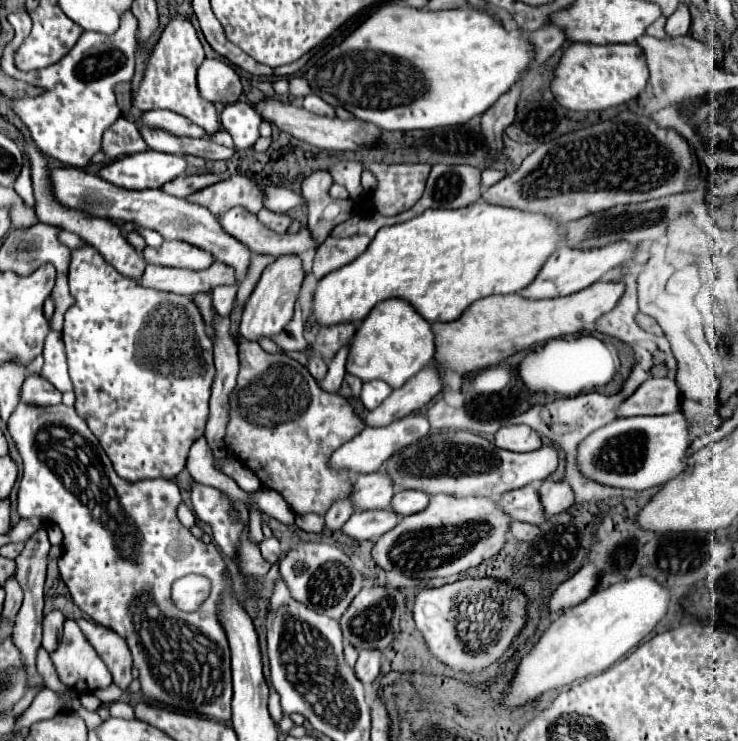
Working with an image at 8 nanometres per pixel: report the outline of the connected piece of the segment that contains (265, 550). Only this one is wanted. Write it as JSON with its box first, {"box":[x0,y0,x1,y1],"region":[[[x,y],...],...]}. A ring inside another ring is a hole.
{"box":[259,536,281,564],"region":[[[271,536],[271,538],[265,538],[265,540],[259,544],[259,548],[261,548],[261,554],[263,554],[263,558],[265,558],[267,562],[271,562],[271,564],[275,564],[275,562],[281,558],[279,540],[277,540],[275,536]]]}

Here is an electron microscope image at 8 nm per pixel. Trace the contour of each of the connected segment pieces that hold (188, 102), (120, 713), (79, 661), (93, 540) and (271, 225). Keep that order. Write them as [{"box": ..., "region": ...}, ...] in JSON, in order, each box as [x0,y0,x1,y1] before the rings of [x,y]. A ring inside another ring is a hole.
[{"box":[133,18,221,138],"region":[[[173,18],[161,32],[151,56],[147,58],[143,80],[137,88],[137,92],[133,94],[133,108],[141,110],[141,112],[155,110],[155,108],[171,110],[175,114],[189,118],[197,126],[201,126],[205,130],[207,138],[211,138],[215,132],[219,132],[221,122],[219,122],[219,114],[217,114],[215,106],[211,102],[205,102],[197,94],[195,74],[203,60],[205,60],[205,52],[203,52],[203,46],[197,38],[193,24],[187,18]]]},{"box":[109,702,133,720],"region":[[[113,702],[113,704],[109,704],[109,714],[117,716],[117,718],[131,720],[133,718],[133,708],[127,702]]]},{"box":[51,620,111,692],"region":[[[65,620],[59,648],[51,654],[57,674],[65,686],[77,692],[93,692],[111,684],[111,674],[105,662],[81,636],[77,622]]]},{"box":[7,406,231,722],"region":[[[17,406],[17,410],[11,414],[9,422],[7,422],[7,430],[21,454],[23,460],[23,476],[19,482],[19,494],[17,494],[17,512],[21,518],[45,518],[47,522],[55,522],[61,532],[63,532],[63,556],[59,558],[59,574],[61,580],[65,582],[65,586],[69,588],[69,594],[73,598],[73,602],[81,608],[81,612],[85,612],[87,616],[91,616],[93,620],[101,622],[103,626],[109,626],[111,630],[115,630],[119,636],[123,636],[127,640],[127,646],[133,654],[133,662],[135,666],[141,670],[141,682],[145,682],[145,696],[147,700],[157,700],[169,706],[175,706],[177,710],[183,710],[187,714],[197,714],[197,716],[207,716],[207,718],[215,718],[215,720],[223,720],[227,722],[231,718],[231,668],[229,668],[229,644],[225,638],[225,632],[221,630],[221,624],[217,622],[217,598],[221,588],[225,588],[225,578],[223,578],[223,570],[225,570],[225,560],[221,556],[221,552],[217,550],[215,544],[205,544],[203,540],[195,538],[177,518],[177,504],[181,502],[181,492],[175,480],[171,478],[155,478],[155,480],[141,480],[141,482],[127,482],[123,478],[119,478],[111,466],[111,460],[107,458],[107,454],[103,452],[99,440],[93,436],[93,432],[87,428],[87,422],[75,412],[75,408],[67,408],[67,406],[49,406],[45,410],[37,410],[35,406]],[[187,574],[199,574],[199,576],[207,576],[211,580],[211,594],[207,598],[207,604],[201,604],[199,610],[195,612],[181,612],[179,608],[175,608],[173,600],[169,598],[171,594],[171,584],[177,578],[183,578]],[[133,610],[141,612],[141,634],[137,630],[137,622],[135,622],[135,614]]]},{"box":[257,208,291,234],"region":[[[267,208],[259,210],[257,218],[261,220],[261,224],[265,224],[269,230],[273,230],[277,234],[285,234],[289,224],[291,224],[291,218],[287,214],[275,214],[275,212],[267,210]]]}]

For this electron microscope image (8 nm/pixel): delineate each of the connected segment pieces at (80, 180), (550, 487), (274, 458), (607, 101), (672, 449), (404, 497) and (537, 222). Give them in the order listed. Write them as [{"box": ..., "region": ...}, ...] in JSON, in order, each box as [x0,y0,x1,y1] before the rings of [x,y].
[{"box":[53,168,251,284],"region":[[[57,168],[53,170],[53,188],[57,192],[57,200],[69,208],[89,212],[101,218],[121,218],[125,222],[135,222],[139,226],[157,230],[165,240],[183,240],[201,250],[207,250],[217,262],[223,262],[235,270],[235,284],[241,284],[241,278],[247,276],[251,266],[251,250],[243,246],[233,236],[225,234],[221,226],[217,226],[217,218],[203,206],[195,202],[187,202],[181,198],[173,198],[161,190],[127,190],[113,186],[111,182],[73,168]]]},{"box":[541,480,575,516],"region":[[[545,480],[541,484],[541,502],[545,506],[545,512],[553,516],[571,508],[575,504],[575,494],[565,480],[559,480],[559,482]]]},{"box":[225,340,365,514],"region":[[[241,340],[239,360],[241,370],[231,398],[231,422],[225,444],[233,446],[237,458],[259,476],[265,488],[277,490],[295,514],[325,514],[335,500],[351,494],[351,472],[343,468],[333,470],[329,458],[339,446],[353,440],[365,428],[365,422],[353,414],[343,396],[325,392],[309,370],[291,356],[267,354],[257,342]]]},{"box":[551,42,649,110],"region":[[[587,42],[571,44],[557,70],[555,80],[551,82],[551,92],[555,100],[567,110],[607,110],[611,106],[621,106],[635,100],[649,80],[649,68],[645,54],[639,44],[609,44],[597,46]]]},{"box":[579,412,693,490],"region":[[[673,412],[667,416],[635,416],[617,418],[609,426],[595,430],[579,446],[579,468],[595,482],[645,490],[651,486],[661,486],[685,470],[685,458],[689,456],[693,436],[683,412]]]},{"box":[391,490,431,516],"region":[[[399,490],[393,496],[391,508],[397,510],[397,514],[401,516],[409,516],[419,510],[425,510],[425,506],[429,506],[429,500],[431,500],[431,494],[423,490]]]},{"box":[313,200,565,326],"region":[[[481,200],[455,210],[425,210],[407,222],[381,228],[361,256],[321,278],[315,290],[313,318],[321,326],[329,326],[333,322],[357,322],[359,326],[375,304],[397,296],[411,302],[429,322],[451,322],[481,298],[491,294],[511,294],[527,288],[559,244],[565,244],[563,222],[547,214],[495,206]]]}]

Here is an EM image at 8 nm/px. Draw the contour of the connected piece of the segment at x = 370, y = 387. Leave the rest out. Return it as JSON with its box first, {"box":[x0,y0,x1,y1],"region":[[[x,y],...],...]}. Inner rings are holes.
{"box":[361,380,391,410],"region":[[[371,380],[371,382],[363,382],[363,388],[361,388],[361,402],[367,410],[375,410],[389,394],[391,394],[391,386],[383,380]]]}

